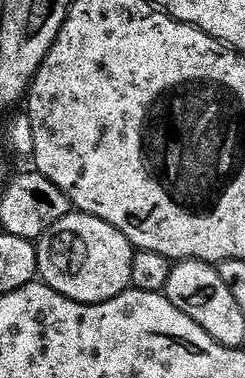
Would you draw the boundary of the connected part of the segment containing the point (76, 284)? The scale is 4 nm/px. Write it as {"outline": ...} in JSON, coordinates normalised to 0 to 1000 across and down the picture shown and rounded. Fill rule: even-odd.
{"outline":[[[318,558],[245,587],[220,624],[196,714],[184,722],[176,714],[171,743],[269,791],[302,791],[339,807],[396,807],[461,796],[543,751],[563,669],[502,603],[412,571],[376,574]]]}

